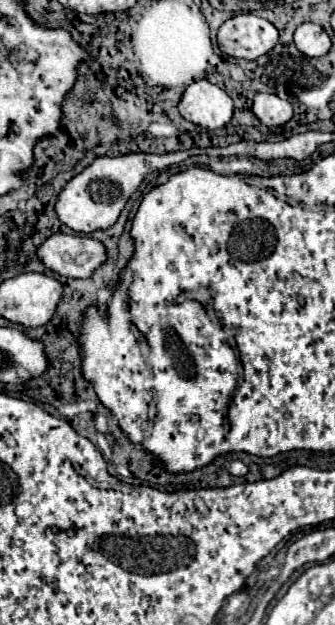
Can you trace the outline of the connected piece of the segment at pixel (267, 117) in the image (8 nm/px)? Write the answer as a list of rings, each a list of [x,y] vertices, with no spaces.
[[[257,93],[253,101],[253,113],[267,127],[285,125],[293,117],[293,107],[289,101],[279,99],[277,95]]]

